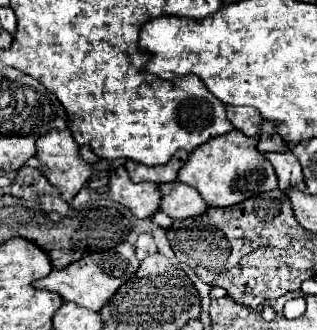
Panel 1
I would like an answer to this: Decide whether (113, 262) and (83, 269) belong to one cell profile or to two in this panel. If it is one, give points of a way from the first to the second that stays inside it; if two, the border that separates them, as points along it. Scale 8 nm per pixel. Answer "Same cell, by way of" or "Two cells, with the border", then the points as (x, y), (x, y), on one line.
Same cell, by way of (96, 260)

